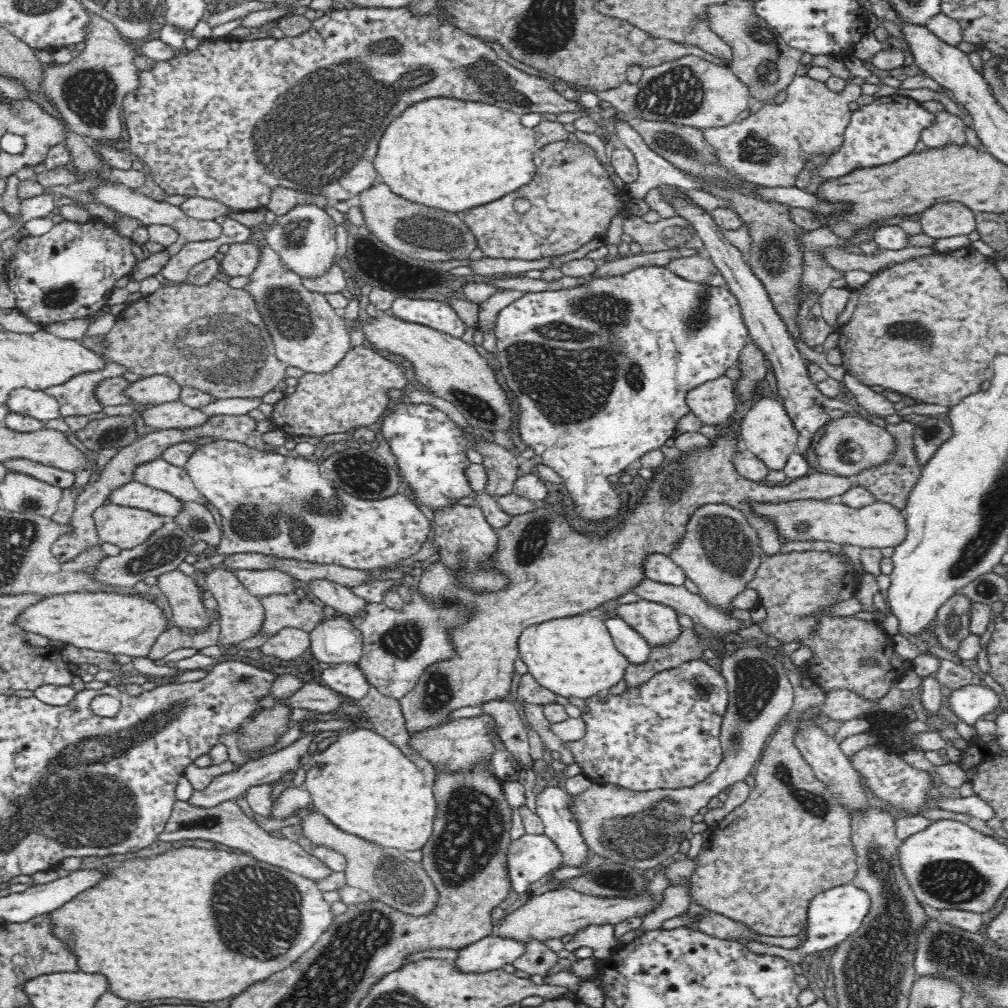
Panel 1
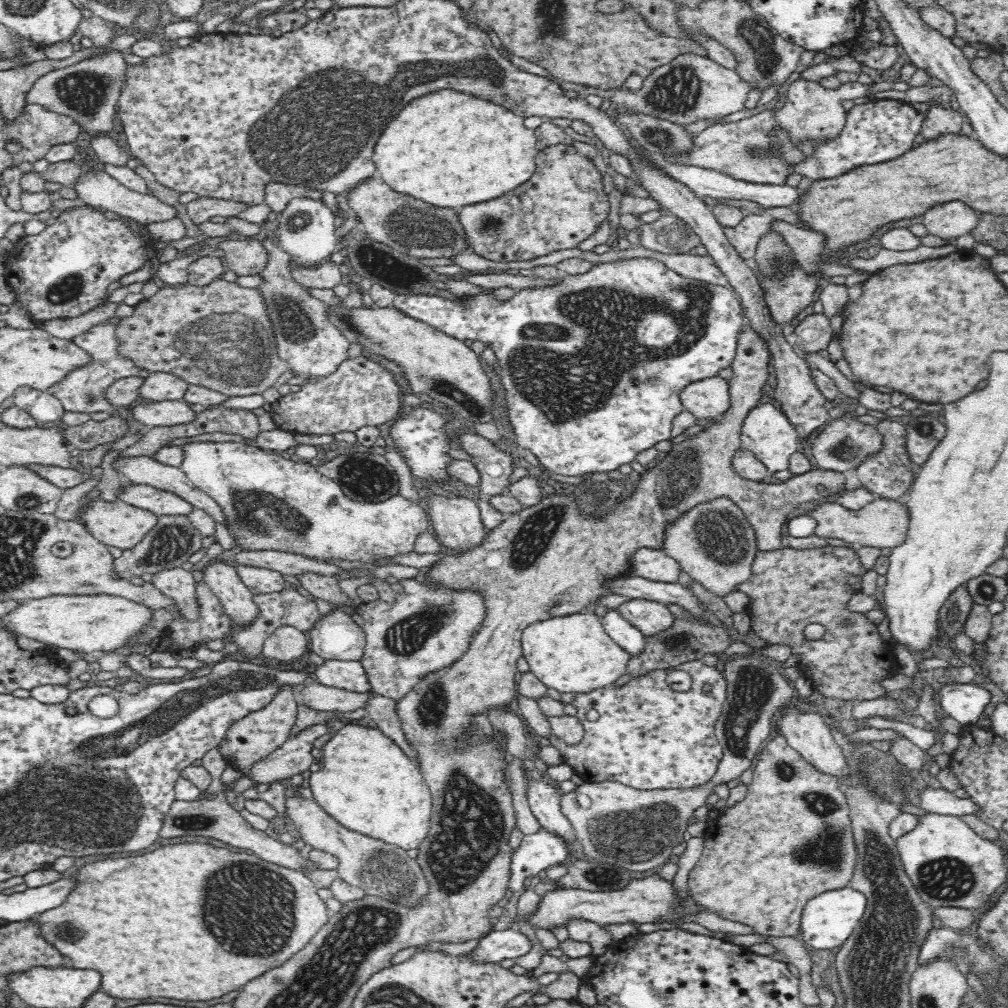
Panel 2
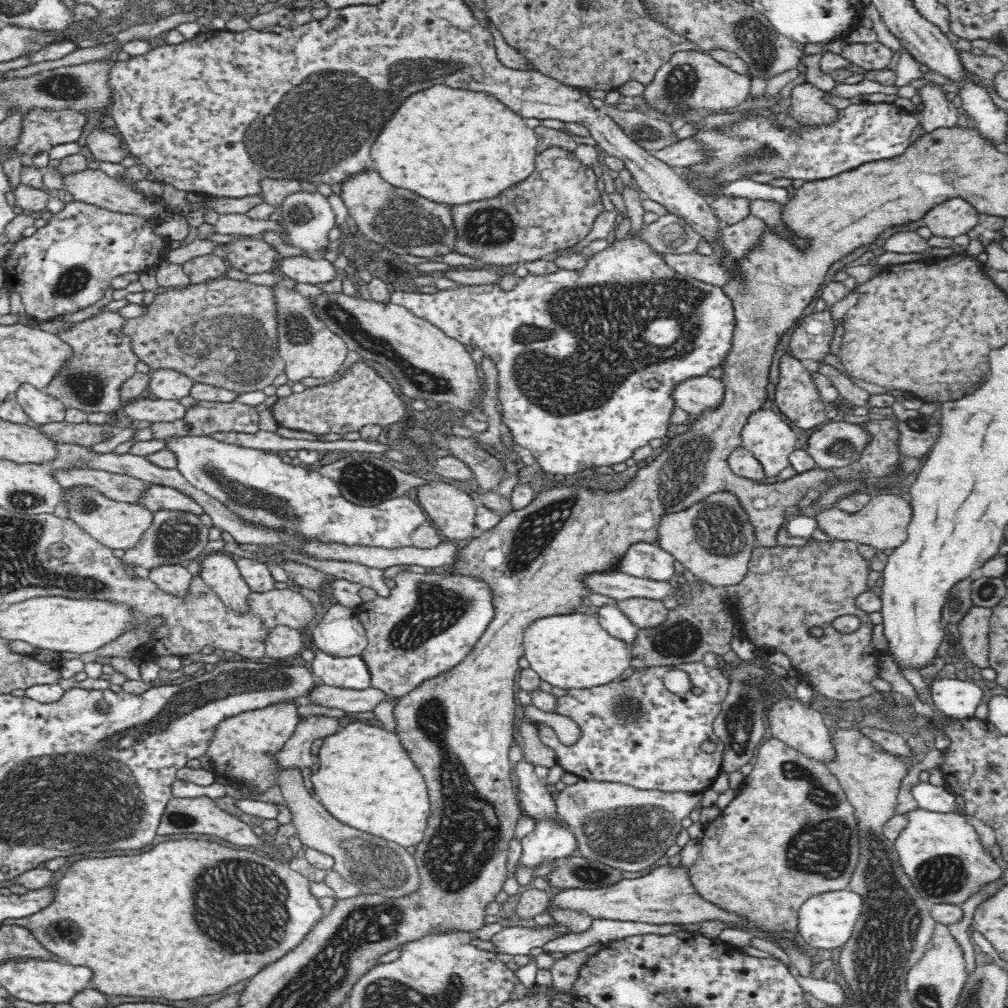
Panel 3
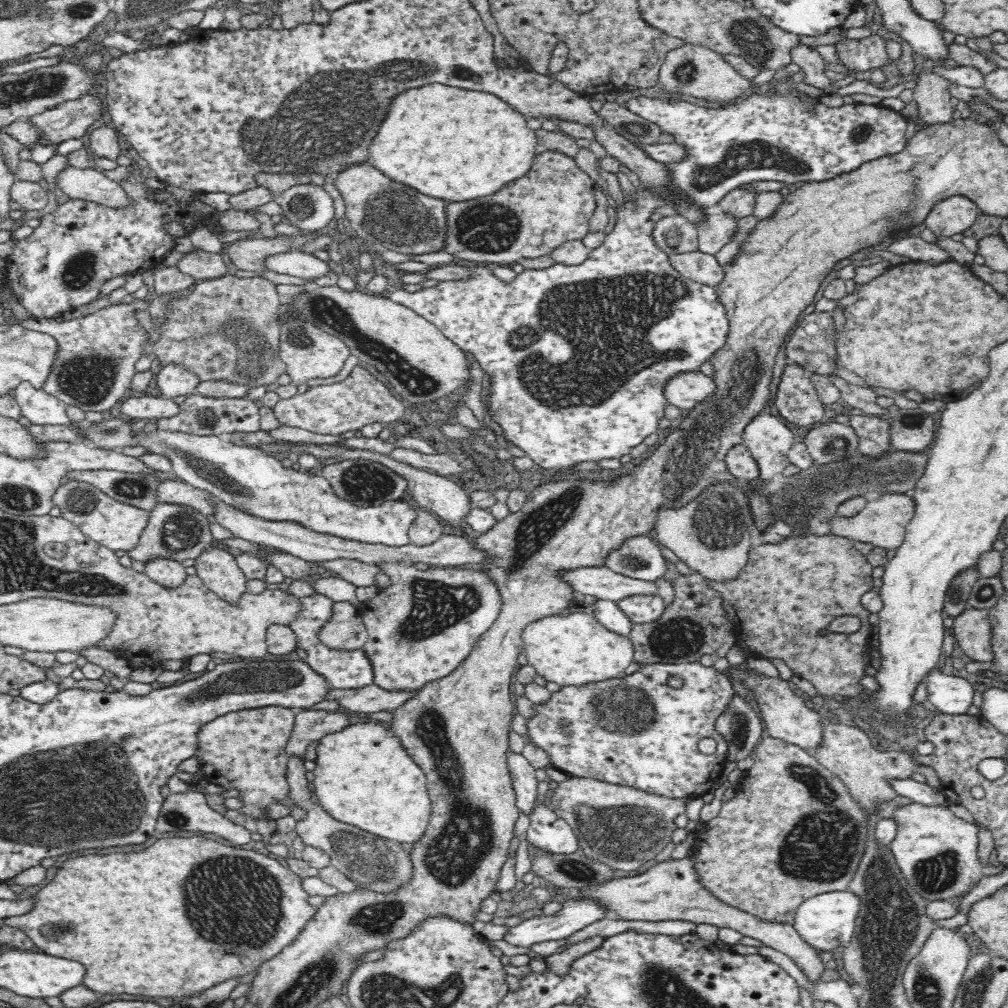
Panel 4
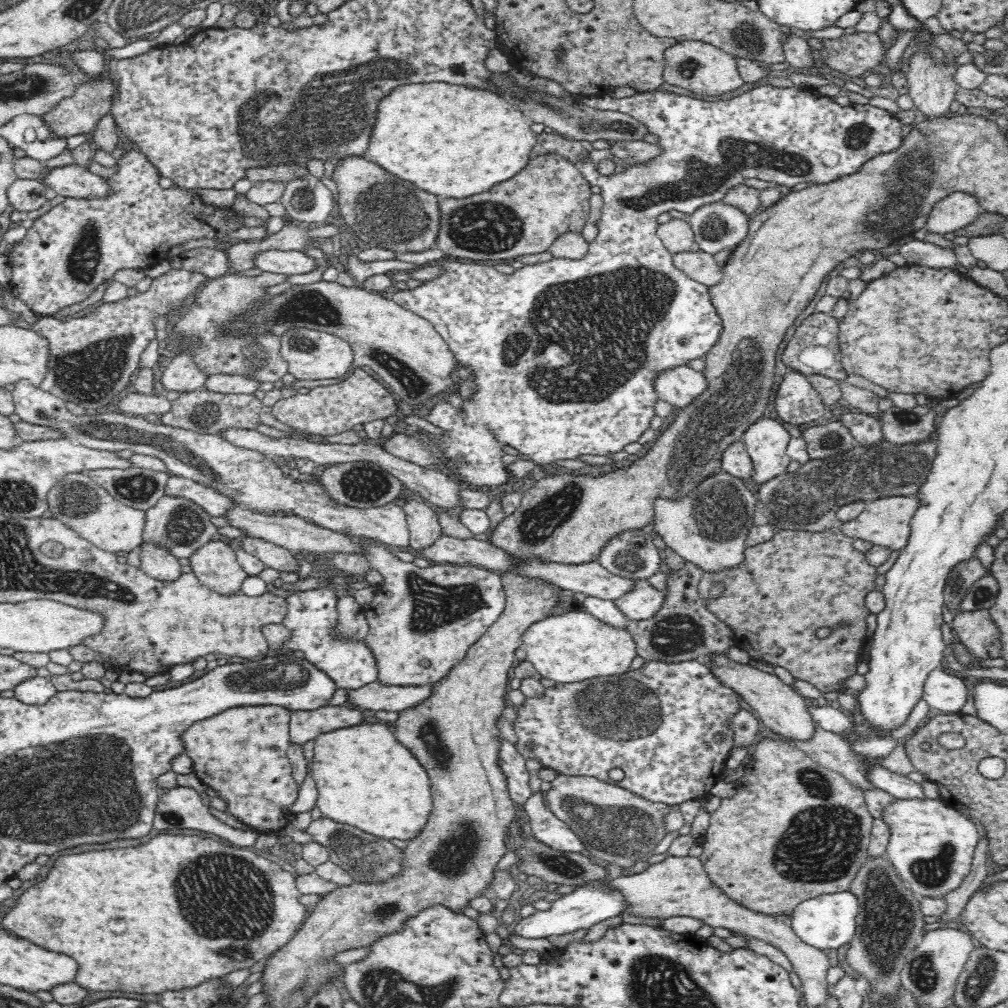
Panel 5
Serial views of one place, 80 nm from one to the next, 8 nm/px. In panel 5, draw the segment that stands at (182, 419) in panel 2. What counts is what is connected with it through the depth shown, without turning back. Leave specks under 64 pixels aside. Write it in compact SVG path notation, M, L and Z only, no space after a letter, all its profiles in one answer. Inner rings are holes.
M136 392L125 393L116 404L118 412L129 416L146 417L150 414L161 417L172 410L172 403L166 397L143 395Z

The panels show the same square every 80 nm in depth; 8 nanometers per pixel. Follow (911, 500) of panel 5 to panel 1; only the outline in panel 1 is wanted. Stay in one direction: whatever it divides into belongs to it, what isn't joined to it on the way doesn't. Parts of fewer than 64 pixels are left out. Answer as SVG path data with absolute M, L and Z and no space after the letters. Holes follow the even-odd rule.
M838 500L750 501L747 510L770 521L778 536L786 542L834 542L869 548L896 548L905 539L907 528L903 513L891 504L876 501L862 508L852 508Z

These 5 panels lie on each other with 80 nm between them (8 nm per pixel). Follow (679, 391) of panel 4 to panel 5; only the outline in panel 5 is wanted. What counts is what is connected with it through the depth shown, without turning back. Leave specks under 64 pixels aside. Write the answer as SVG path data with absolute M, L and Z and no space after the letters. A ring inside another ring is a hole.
M678 366L677 369L666 370L657 378L657 390L661 400L672 406L686 408L708 388L706 375L688 366Z

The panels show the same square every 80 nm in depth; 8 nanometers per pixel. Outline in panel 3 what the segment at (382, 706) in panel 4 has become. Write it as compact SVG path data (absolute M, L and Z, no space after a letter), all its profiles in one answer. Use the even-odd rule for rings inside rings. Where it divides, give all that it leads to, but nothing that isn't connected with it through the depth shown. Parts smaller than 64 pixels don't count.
M321 684L314 686L306 698L310 700L310 704L337 708L345 713L368 712L382 699L390 699L380 690L371 687L367 690L351 690Z

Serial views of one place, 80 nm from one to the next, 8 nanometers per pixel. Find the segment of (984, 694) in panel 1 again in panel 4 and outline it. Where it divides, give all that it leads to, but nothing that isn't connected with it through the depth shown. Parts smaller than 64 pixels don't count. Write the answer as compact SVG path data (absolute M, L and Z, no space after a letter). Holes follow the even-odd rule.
M932 670L916 688L913 700L923 705L928 700L944 714L963 715L976 698L976 685L968 680Z

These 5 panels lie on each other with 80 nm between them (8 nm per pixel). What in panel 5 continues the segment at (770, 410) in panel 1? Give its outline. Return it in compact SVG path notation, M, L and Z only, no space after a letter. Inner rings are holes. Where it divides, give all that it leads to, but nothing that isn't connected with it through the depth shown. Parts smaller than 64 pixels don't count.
M761 417L743 432L742 437L754 464L754 481L765 483L786 472L791 461L787 456L791 436L780 422Z

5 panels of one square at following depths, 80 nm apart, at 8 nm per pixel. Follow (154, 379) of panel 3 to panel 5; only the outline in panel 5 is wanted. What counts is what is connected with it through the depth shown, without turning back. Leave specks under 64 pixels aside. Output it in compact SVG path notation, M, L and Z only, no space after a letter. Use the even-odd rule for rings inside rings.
M189 353L178 354L164 364L162 386L167 392L192 392L202 388L206 376L195 367Z

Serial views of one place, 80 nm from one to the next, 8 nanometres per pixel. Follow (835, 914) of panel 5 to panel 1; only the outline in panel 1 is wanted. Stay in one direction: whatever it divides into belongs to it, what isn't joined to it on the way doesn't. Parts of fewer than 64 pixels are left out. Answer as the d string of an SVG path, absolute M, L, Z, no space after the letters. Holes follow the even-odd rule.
M851 883L842 886L833 886L832 888L829 888L828 890L817 894L817 896L811 902L808 910L808 922L806 922L806 940L802 946L786 949L780 946L765 944L761 942L758 942L758 944L752 944L752 946L746 946L746 944L742 945L748 948L750 952L754 952L756 954L780 956L781 958L786 958L787 960L800 964L800 962L807 954L814 955L814 953L823 953L824 950L838 945L847 936L850 936L850 934L856 932L856 930L860 928L860 925L862 924L864 918L868 916L868 913L871 909L871 903L871 897L866 892L866 890L862 889L862 887L853 886Z

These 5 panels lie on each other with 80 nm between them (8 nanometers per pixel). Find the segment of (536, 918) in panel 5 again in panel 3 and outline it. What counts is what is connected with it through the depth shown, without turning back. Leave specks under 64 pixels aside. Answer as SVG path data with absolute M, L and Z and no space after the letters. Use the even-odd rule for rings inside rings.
M560 922L548 925L535 924L534 926L503 927L500 932L494 934L490 944L494 946L492 953L508 954L510 957L530 955L532 948L541 947L554 938L569 933L568 928Z

